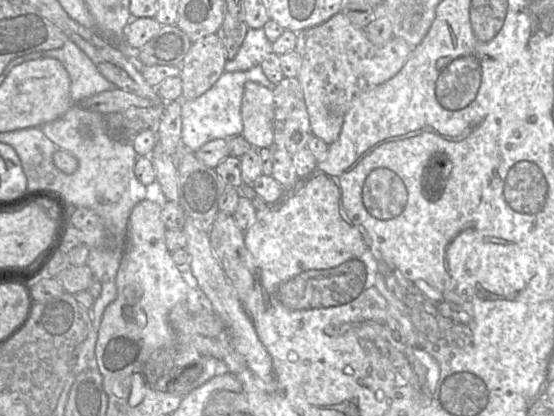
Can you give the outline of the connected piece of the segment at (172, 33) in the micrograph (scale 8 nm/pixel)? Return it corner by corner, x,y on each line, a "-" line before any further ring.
162,25
160,31
139,48
143,65
176,65
187,55
192,42
177,25

